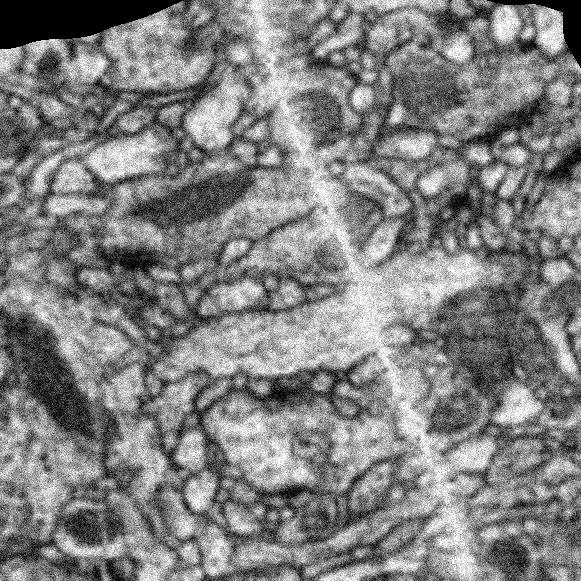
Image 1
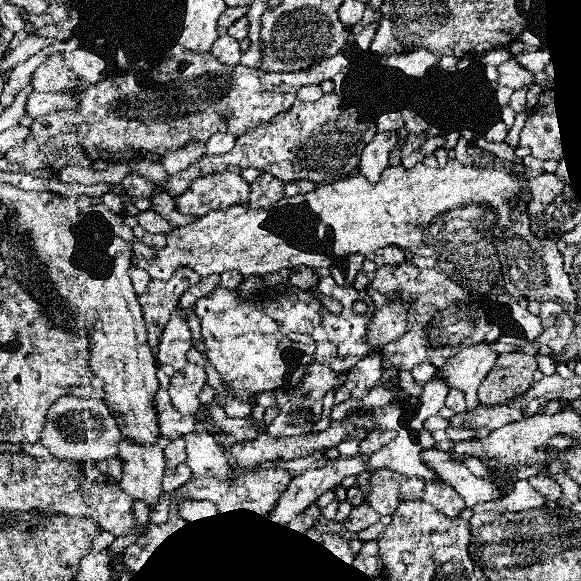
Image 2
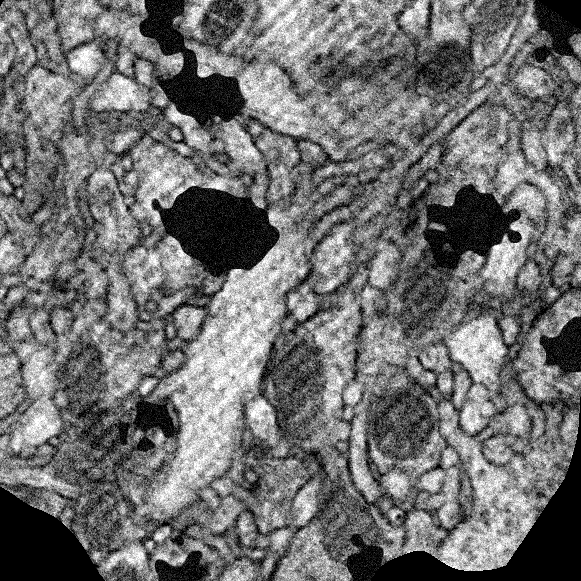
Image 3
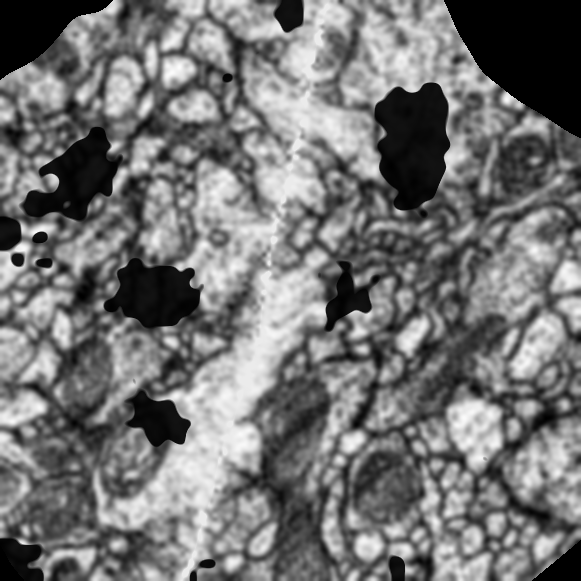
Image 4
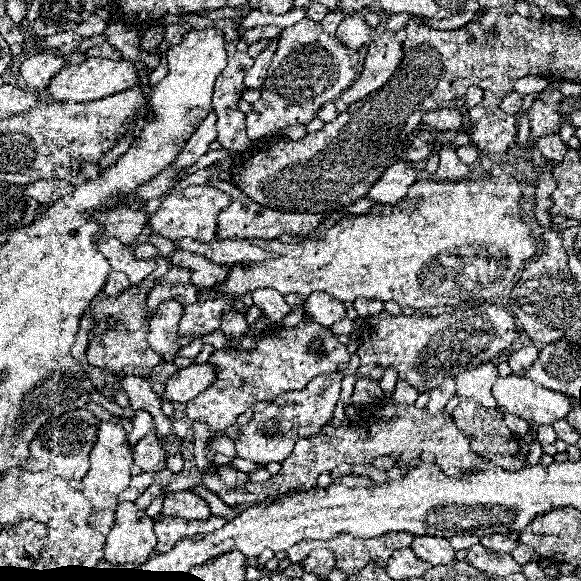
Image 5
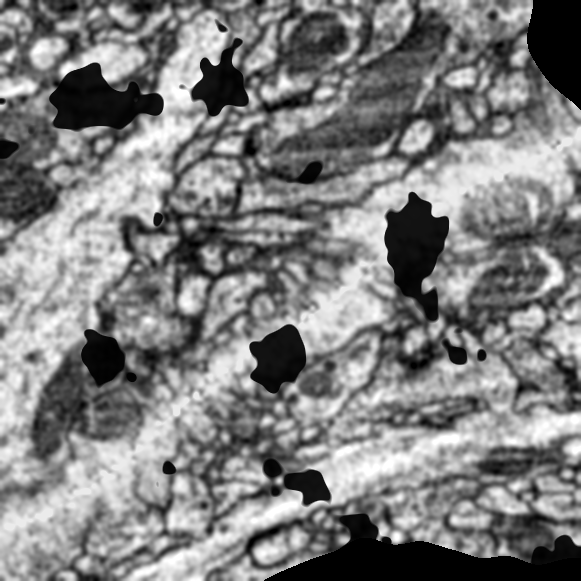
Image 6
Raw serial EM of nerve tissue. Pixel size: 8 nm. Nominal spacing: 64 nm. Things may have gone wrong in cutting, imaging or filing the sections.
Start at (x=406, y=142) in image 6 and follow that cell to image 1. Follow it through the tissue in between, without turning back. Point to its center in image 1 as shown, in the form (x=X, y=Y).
(x=385, y=236)

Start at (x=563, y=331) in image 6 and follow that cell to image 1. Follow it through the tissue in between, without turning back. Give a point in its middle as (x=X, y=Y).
(x=518, y=408)

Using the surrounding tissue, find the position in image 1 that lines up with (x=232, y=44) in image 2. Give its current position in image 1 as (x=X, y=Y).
(x=249, y=147)

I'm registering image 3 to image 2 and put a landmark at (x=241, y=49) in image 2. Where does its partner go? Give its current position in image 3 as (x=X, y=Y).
(x=428, y=370)

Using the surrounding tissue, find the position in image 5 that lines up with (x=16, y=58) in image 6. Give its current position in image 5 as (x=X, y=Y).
(x=6, y=70)

